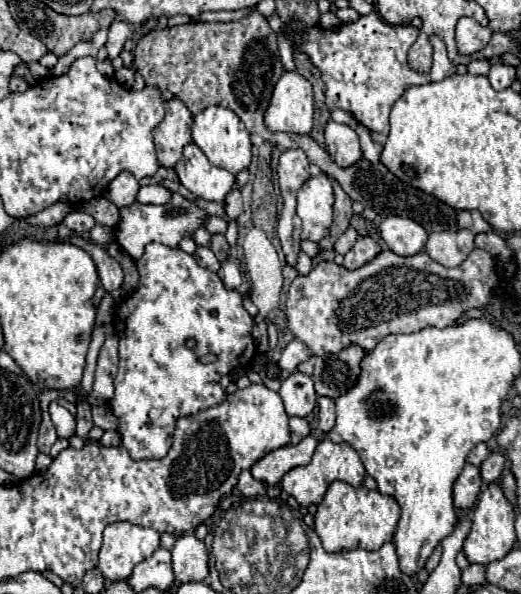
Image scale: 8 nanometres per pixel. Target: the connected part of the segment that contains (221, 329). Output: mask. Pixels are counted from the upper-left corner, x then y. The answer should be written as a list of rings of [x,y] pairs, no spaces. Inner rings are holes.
[[[149,243],[137,261],[137,269],[141,275],[139,287],[117,307],[113,321],[119,335],[119,373],[115,377],[115,397],[109,405],[119,419],[121,441],[129,455],[133,459],[161,459],[171,449],[177,419],[223,403],[225,391],[217,385],[221,375],[233,367],[250,365],[257,355],[257,346],[251,337],[253,319],[241,305],[241,293],[227,289],[217,273],[199,267],[193,255],[161,243]],[[189,337],[197,341],[195,349],[185,347]],[[207,353],[215,353],[217,361],[209,365],[199,363],[199,357]]]

